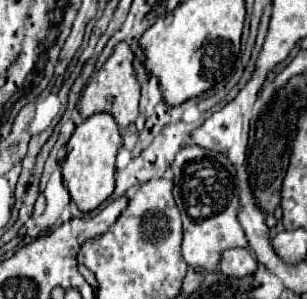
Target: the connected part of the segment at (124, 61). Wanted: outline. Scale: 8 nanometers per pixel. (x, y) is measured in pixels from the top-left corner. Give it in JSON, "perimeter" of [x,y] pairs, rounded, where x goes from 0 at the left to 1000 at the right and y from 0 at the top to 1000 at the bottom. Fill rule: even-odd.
{"perimeter":[[[384,140],[365,187],[339,207],[339,221],[300,247],[287,288],[267,308],[267,355],[261,355],[261,388],[287,395],[313,375],[358,375],[391,428],[423,421],[443,388],[450,388],[450,328],[456,328],[456,274],[443,261],[436,234],[436,174],[423,167],[417,140]]]}

